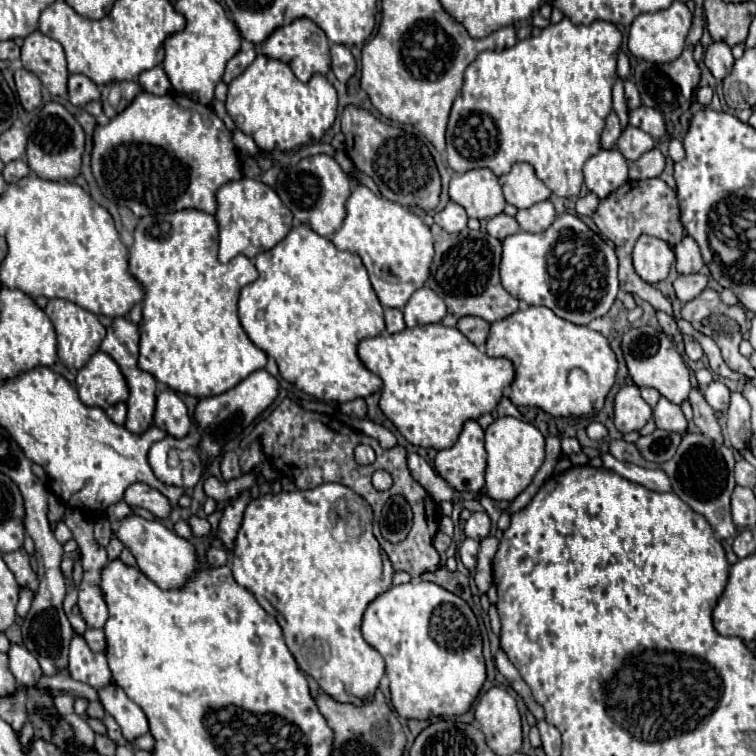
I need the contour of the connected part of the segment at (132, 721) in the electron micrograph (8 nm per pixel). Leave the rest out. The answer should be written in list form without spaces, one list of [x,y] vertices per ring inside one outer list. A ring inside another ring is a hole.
[[[108,684],[108,688],[98,688],[98,700],[102,702],[104,710],[118,722],[128,744],[148,732],[146,714],[116,684]]]

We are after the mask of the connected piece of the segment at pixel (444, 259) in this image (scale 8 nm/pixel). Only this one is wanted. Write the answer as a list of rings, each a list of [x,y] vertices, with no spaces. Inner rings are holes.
[[[440,226],[430,228],[434,234],[434,262],[430,266],[428,286],[446,302],[448,316],[442,320],[444,326],[454,326],[462,316],[478,316],[486,322],[502,320],[518,310],[518,298],[510,296],[498,276],[500,240],[482,234],[480,230],[462,230],[458,234],[448,234]]]

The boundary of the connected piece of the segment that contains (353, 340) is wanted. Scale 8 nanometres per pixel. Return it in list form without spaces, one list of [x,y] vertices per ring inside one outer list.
[[[296,224],[272,250],[260,252],[254,258],[254,266],[260,276],[240,292],[240,322],[248,338],[276,360],[284,380],[294,384],[298,390],[326,402],[366,398],[382,388],[382,380],[372,374],[356,354],[360,340],[378,336],[386,328],[382,304],[376,300],[368,272],[358,256],[340,252],[328,238],[312,232],[312,228],[306,224]]]

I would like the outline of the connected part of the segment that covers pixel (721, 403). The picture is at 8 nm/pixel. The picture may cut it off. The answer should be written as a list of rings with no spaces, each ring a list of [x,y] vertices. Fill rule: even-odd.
[[[712,380],[712,382],[704,388],[704,396],[706,396],[706,402],[708,402],[714,410],[720,410],[720,412],[726,412],[726,410],[728,410],[730,390],[728,390],[722,382]]]

